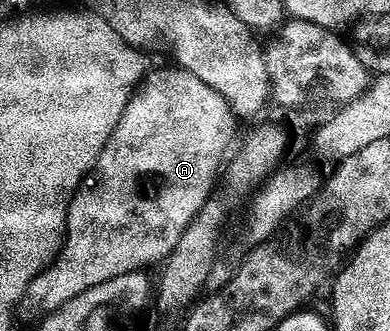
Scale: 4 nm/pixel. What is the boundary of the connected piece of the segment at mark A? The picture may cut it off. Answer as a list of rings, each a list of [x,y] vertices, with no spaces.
[[[177,64],[169,65],[162,66],[159,70],[151,69],[138,83],[134,95],[128,100],[128,104],[124,108],[124,116],[120,116],[120,124],[116,124],[112,136],[108,136],[108,144],[104,144],[104,148],[96,160],[93,170],[87,174],[86,179],[78,186],[78,191],[72,196],[70,206],[66,209],[66,229],[62,240],[62,250],[54,259],[53,265],[47,266],[41,274],[33,278],[26,289],[25,301],[31,302],[36,309],[42,310],[41,312],[60,308],[65,302],[72,300],[72,296],[76,296],[96,284],[104,284],[104,280],[124,276],[133,270],[145,271],[146,266],[152,265],[153,262],[155,264],[161,263],[176,248],[176,240],[180,240],[184,228],[188,228],[188,224],[198,217],[202,211],[202,205],[215,193],[214,181],[217,178],[219,181],[220,178],[220,167],[224,162],[222,153],[226,149],[228,149],[227,151],[231,149],[230,141],[234,138],[236,115],[230,108],[229,100],[220,92],[216,92],[216,88],[212,88],[204,80],[200,80],[192,72],[183,70]]]

